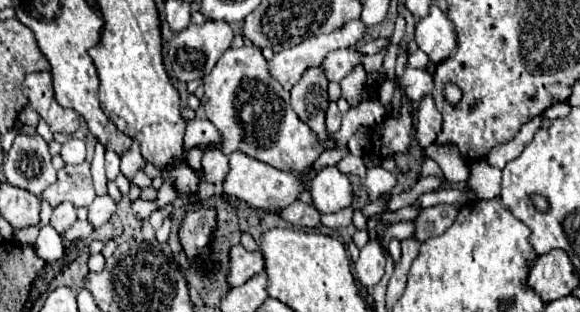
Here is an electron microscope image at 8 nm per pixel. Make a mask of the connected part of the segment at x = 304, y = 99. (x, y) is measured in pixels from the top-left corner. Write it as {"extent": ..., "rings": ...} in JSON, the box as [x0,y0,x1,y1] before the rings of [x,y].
{"extent":[290,67,334,149],"rings":[[[308,67],[302,75],[302,79],[290,89],[292,109],[296,115],[314,131],[318,137],[330,141],[326,143],[326,149],[334,147],[332,139],[328,137],[324,115],[328,109],[328,79],[322,71],[322,67]]]}

